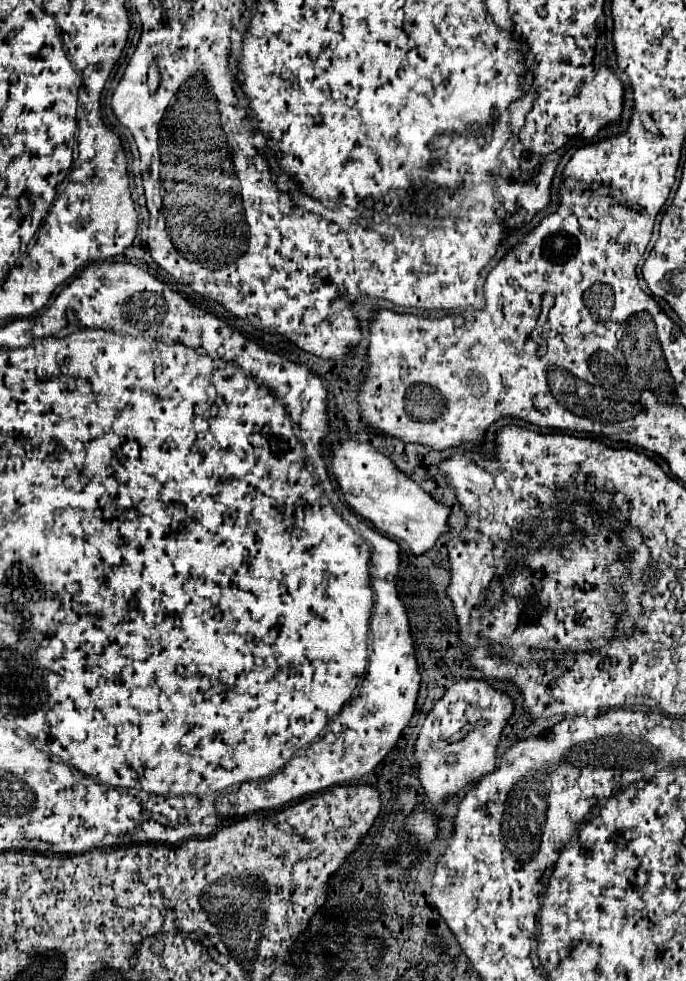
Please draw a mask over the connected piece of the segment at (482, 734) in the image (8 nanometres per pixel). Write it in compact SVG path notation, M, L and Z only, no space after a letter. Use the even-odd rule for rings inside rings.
M465 679L453 683L429 711L415 745L419 779L427 795L427 805L417 807L417 811L407 817L407 833L419 841L419 847L435 841L437 809L441 807L445 795L457 793L473 783L473 779L479 779L495 769L497 745L513 707L513 699L491 687L487 681Z

